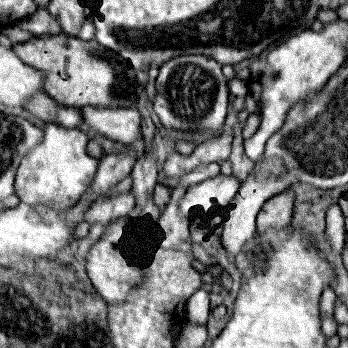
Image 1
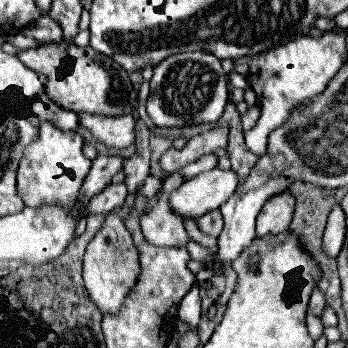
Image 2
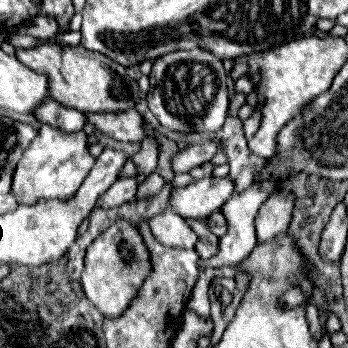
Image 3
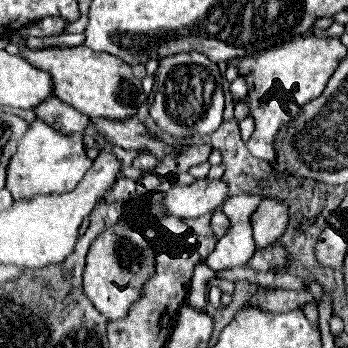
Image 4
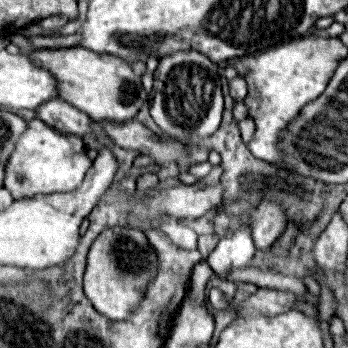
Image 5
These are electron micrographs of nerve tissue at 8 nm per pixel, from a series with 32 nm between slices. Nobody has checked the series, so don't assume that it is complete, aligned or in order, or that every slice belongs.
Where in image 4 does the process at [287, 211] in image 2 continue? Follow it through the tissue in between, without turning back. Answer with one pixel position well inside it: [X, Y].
[270, 221]

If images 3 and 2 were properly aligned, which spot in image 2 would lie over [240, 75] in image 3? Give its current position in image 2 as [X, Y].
[237, 74]

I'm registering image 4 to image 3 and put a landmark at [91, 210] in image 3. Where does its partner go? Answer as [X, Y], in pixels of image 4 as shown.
[90, 209]

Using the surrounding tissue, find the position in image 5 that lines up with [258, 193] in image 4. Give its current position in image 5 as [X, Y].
[258, 193]

